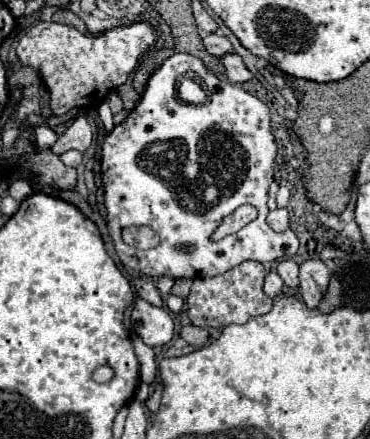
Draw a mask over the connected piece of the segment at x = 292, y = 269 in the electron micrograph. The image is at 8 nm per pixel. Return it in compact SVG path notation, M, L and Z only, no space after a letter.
M281 260L277 264L277 272L279 276L283 278L283 282L289 286L289 288L297 288L299 286L299 264L295 260Z

